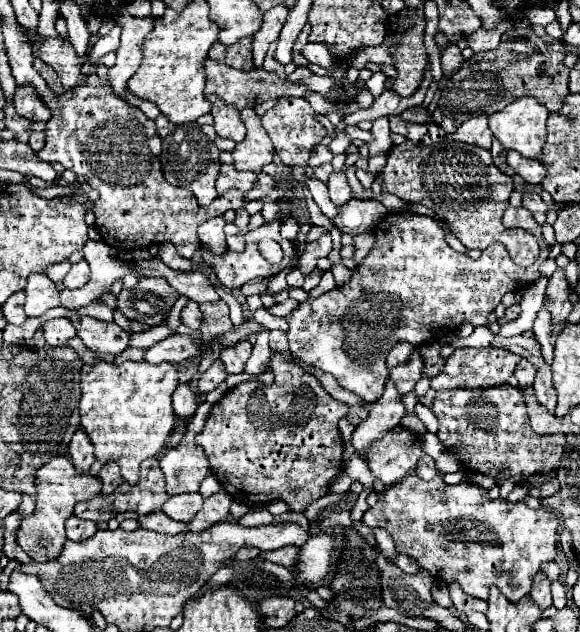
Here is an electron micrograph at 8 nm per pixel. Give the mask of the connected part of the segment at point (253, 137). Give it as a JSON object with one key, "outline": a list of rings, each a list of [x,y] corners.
{"outline":[[[246,107],[240,111],[240,117],[246,125],[246,137],[244,141],[236,143],[232,155],[234,155],[234,167],[236,169],[250,169],[254,173],[260,173],[264,165],[274,161],[274,145],[264,131],[260,117],[252,107]]]}

